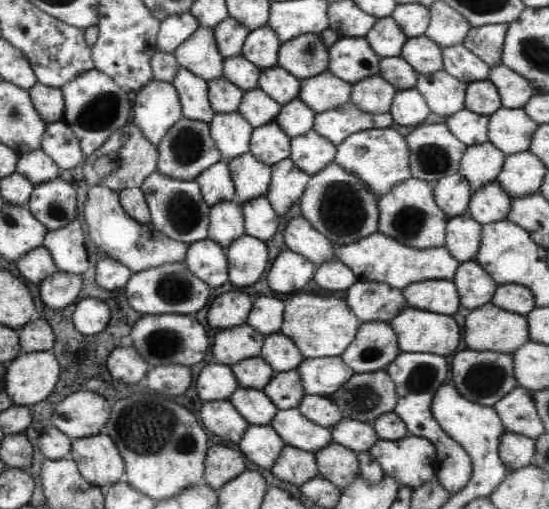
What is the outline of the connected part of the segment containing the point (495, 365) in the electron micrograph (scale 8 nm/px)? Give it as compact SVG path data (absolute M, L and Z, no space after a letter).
M465 348L451 360L451 382L457 393L469 402L492 407L495 402L517 387L512 370L512 354L474 351Z

